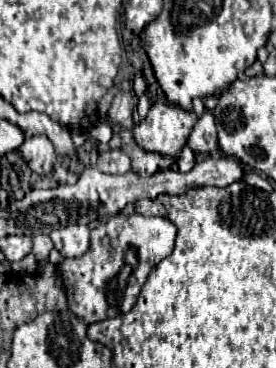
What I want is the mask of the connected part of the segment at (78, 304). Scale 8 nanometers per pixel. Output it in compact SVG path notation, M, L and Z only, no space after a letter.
M123 213L109 217L105 223L101 223L99 227L95 227L91 231L91 245L85 255L75 257L75 259L65 259L59 265L63 283L67 289L69 309L77 317L81 317L85 321L85 325L129 313L129 309L133 309L133 305L137 303L137 297L139 297L141 287L145 285L149 273L159 265L161 259L165 259L173 251L175 235L177 235L175 225L165 217L143 217L137 213L133 213L129 217L125 217Z

